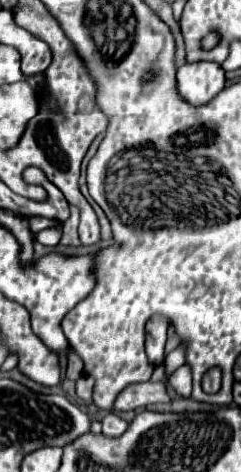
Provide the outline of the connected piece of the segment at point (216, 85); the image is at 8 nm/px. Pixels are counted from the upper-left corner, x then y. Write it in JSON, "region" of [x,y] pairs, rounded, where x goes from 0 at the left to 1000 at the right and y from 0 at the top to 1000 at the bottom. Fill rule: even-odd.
{"region":[[[826,129],[734,146],[743,197],[768,214],[834,222],[876,214],[934,184],[934,150],[909,133]]]}

